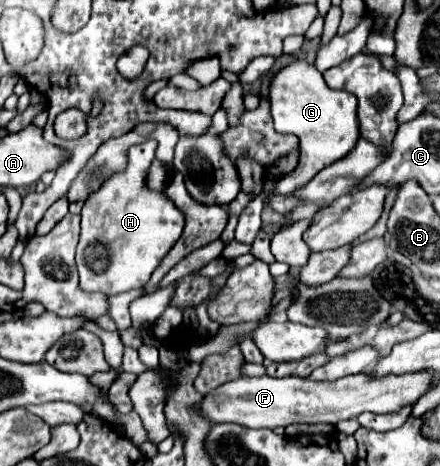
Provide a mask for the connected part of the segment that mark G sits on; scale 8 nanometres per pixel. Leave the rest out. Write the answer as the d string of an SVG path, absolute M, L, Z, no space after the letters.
M298 60L276 74L270 86L272 118L278 132L294 134L300 140L298 164L282 176L274 194L292 194L306 186L322 168L344 158L360 140L360 124L356 116L356 98L342 90L326 86L322 74L308 62Z

